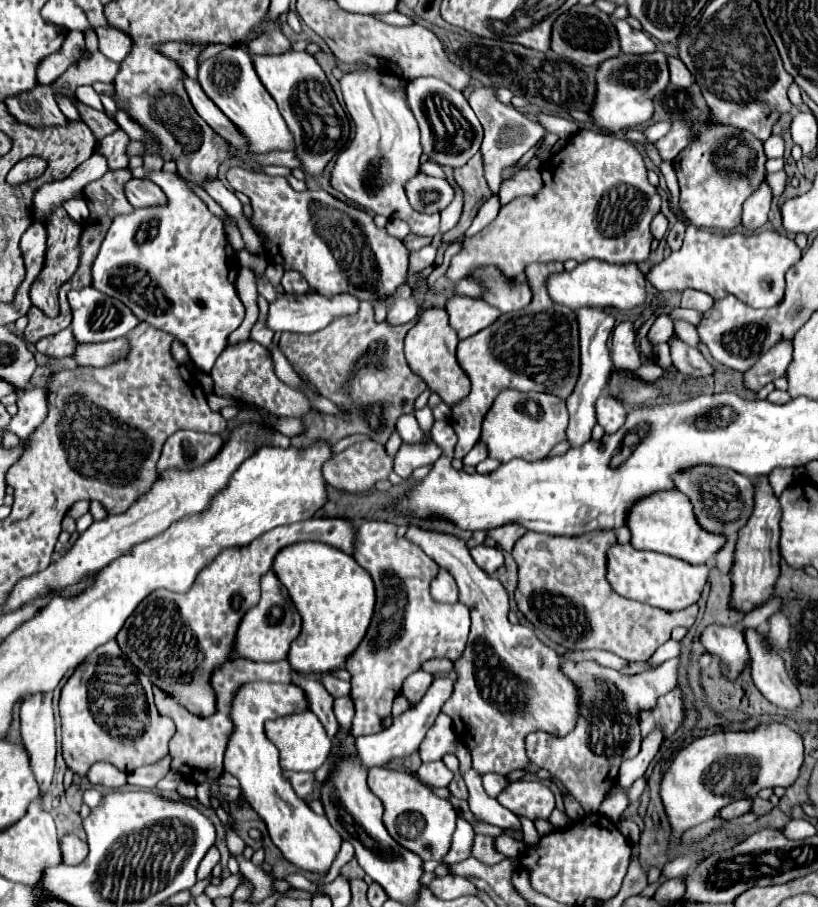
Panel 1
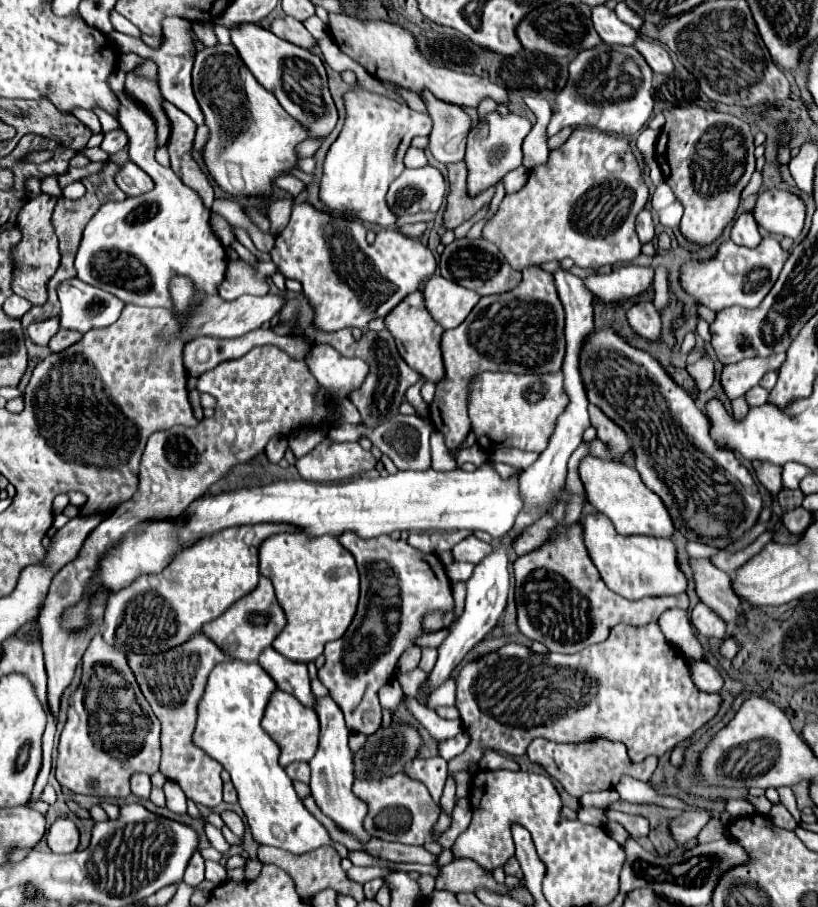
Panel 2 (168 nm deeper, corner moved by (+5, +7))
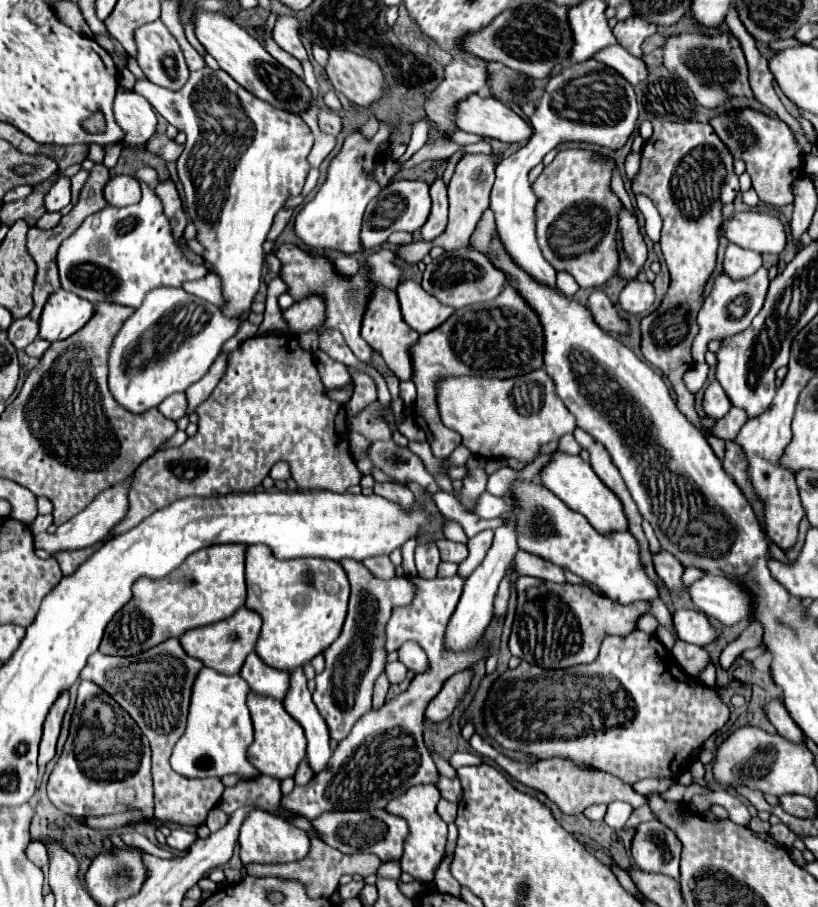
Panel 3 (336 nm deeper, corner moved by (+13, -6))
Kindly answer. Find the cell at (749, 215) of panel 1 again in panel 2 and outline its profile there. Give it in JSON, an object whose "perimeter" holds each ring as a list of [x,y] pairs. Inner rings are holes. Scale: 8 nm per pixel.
{"perimeter":[[[751,211],[743,213],[731,229],[731,241],[749,249],[755,249],[761,243],[761,233],[759,227],[755,223],[755,219],[751,219]]]}

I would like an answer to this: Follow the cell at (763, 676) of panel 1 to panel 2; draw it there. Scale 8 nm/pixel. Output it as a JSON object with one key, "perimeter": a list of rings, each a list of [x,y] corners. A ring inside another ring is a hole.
{"perimeter":[[[689,559],[695,579],[695,593],[701,603],[713,609],[725,623],[739,625],[741,617],[737,613],[741,601],[731,595],[731,579],[725,571],[711,565],[709,559]]]}

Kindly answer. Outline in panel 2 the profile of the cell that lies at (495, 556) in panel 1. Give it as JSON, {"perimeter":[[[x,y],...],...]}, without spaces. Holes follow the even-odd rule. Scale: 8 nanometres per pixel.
{"perimeter":[[[469,535],[465,537],[463,541],[459,541],[455,547],[453,547],[453,557],[455,561],[469,561],[473,565],[477,565],[483,557],[487,557],[491,553],[491,545],[477,539],[475,535]]]}

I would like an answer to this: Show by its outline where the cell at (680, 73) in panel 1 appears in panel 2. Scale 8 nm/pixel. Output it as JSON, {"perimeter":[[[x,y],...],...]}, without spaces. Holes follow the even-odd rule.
{"perimeter":[[[639,37],[639,39],[635,39],[633,47],[643,55],[643,59],[653,69],[653,73],[663,73],[663,75],[673,73],[673,61],[663,45]]]}

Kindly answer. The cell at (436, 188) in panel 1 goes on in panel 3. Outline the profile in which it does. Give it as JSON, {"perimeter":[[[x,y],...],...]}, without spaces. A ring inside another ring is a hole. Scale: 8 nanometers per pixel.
{"perimeter":[[[397,180],[381,190],[381,194],[371,200],[365,212],[363,220],[363,230],[361,230],[361,242],[363,248],[379,248],[381,244],[387,242],[389,234],[395,230],[405,230],[405,232],[415,232],[419,230],[429,216],[431,210],[431,196],[429,196],[429,184],[421,180]]]}

